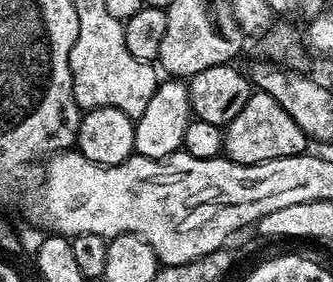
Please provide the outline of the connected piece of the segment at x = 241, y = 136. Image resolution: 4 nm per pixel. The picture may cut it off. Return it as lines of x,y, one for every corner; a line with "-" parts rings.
260,92
250,93
247,108
239,112
229,124
223,128
224,157
239,164
259,164
267,160
290,158
296,154
304,154
307,150
307,139
303,128
287,116
284,108
270,94

